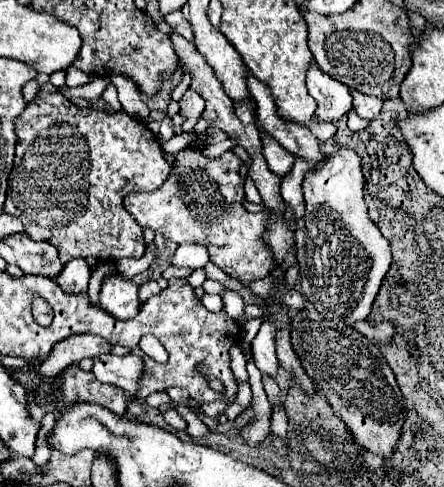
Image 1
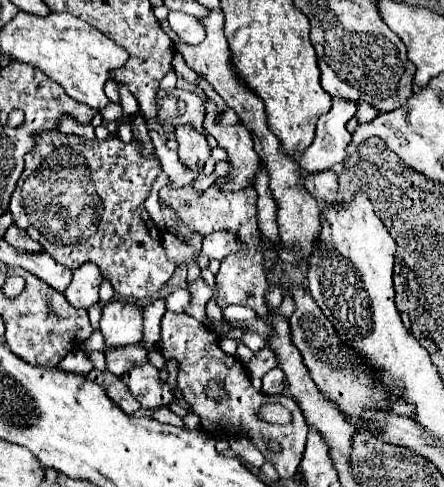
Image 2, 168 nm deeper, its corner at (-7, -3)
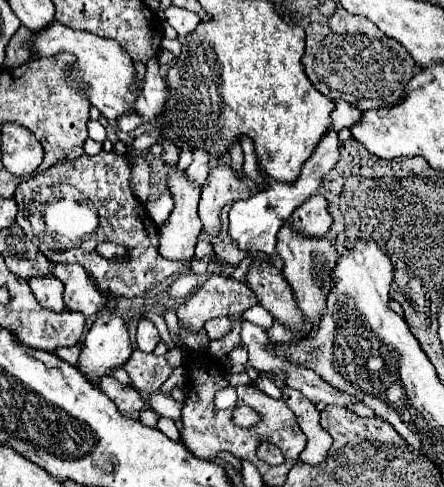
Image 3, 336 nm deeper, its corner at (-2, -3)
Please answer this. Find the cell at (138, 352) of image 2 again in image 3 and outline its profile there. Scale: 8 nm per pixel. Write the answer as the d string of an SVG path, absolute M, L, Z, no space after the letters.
M136 349L124 365L124 371L128 371L128 375L132 377L132 385L138 391L154 393L174 369L164 357L156 357L154 353L142 353Z

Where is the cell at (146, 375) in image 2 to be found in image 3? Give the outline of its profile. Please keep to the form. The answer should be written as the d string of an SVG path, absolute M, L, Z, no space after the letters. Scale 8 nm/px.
M152 393L148 395L148 405L160 415L160 417L170 417L170 419L180 419L180 409L182 403L174 401L170 395L162 395L162 393Z

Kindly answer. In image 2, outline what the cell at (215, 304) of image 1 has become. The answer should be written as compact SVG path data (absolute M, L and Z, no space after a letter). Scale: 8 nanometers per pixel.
M229 305L227 309L223 309L223 319L227 319L227 321L247 321L253 317L257 317L255 311L249 307L243 307L243 305Z

